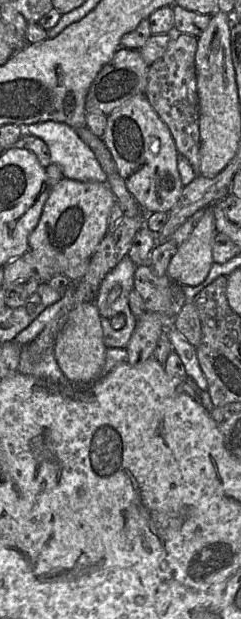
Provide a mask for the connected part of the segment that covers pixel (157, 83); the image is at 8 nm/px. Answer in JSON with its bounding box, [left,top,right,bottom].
[145,34,200,175]

